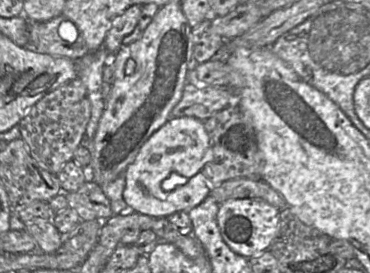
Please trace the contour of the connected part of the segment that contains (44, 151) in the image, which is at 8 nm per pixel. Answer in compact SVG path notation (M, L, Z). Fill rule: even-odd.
M76 78L65 83L54 91L45 95L33 105L19 122L21 138L27 144L31 156L44 169L52 174L58 174L64 165L73 160L74 152L82 140L91 115L91 103L83 82Z

